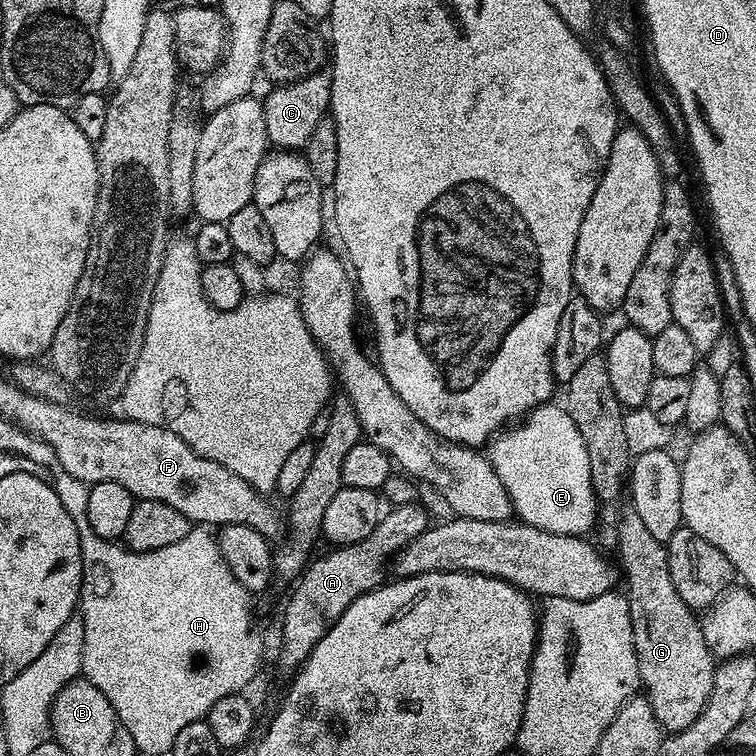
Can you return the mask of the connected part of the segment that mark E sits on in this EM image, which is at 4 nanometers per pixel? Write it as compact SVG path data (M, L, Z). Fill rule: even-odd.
M549 402L532 409L515 426L501 431L491 441L491 448L492 468L510 494L513 513L523 523L550 534L578 537L595 526L598 501L591 486L590 462L585 443L564 406Z

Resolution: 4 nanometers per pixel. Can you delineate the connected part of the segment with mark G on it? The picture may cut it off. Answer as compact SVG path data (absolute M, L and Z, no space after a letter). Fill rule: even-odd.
M624 506L614 521L615 551L620 551L622 580L628 583L628 613L634 630L634 650L638 654L640 683L652 707L654 718L665 733L681 732L694 722L714 690L717 661L706 646L697 613L682 602L668 569L665 541L654 538L631 506Z

